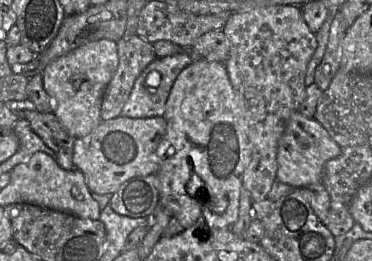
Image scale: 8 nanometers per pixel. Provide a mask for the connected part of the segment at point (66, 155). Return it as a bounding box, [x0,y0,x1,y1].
[17,109,76,171]

